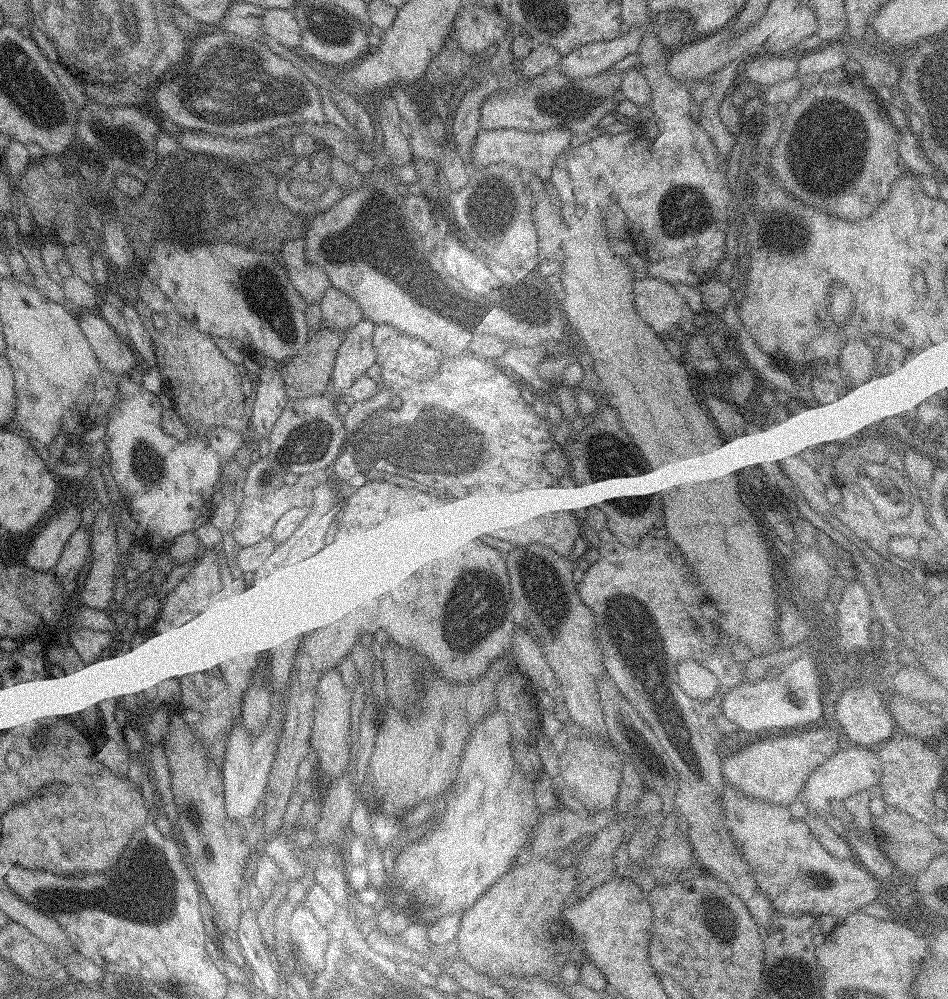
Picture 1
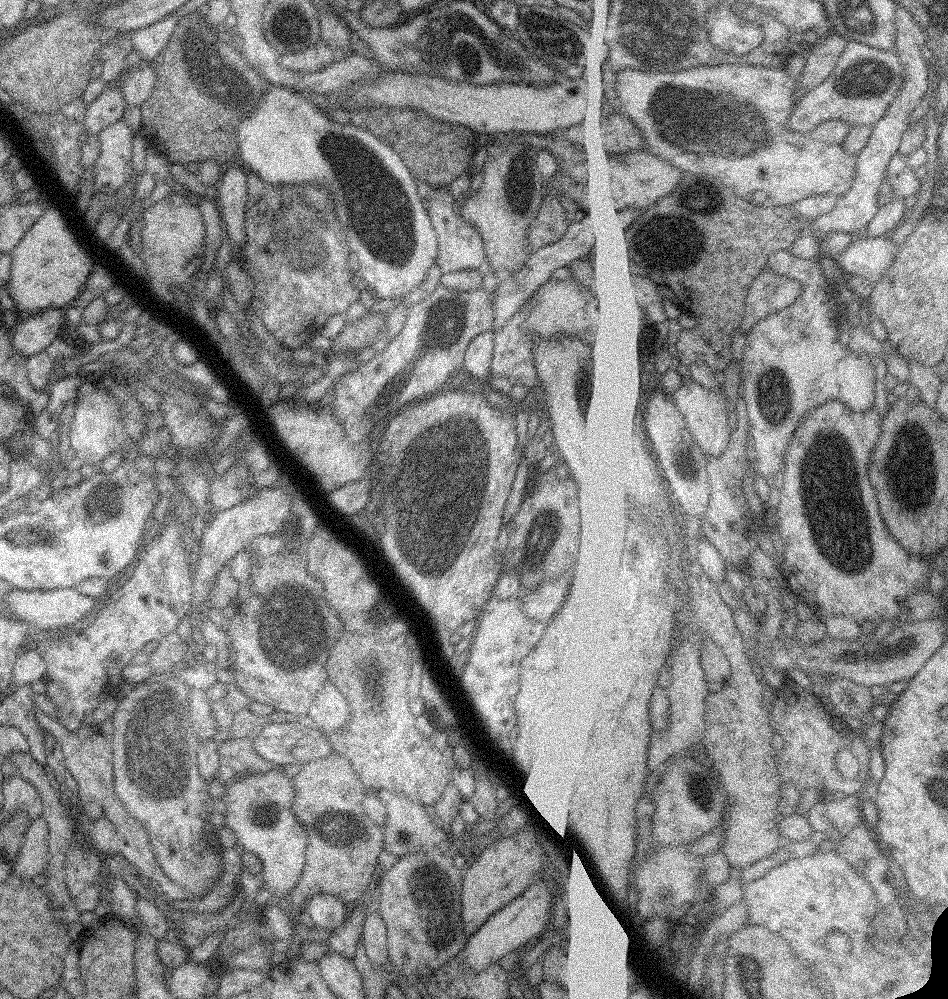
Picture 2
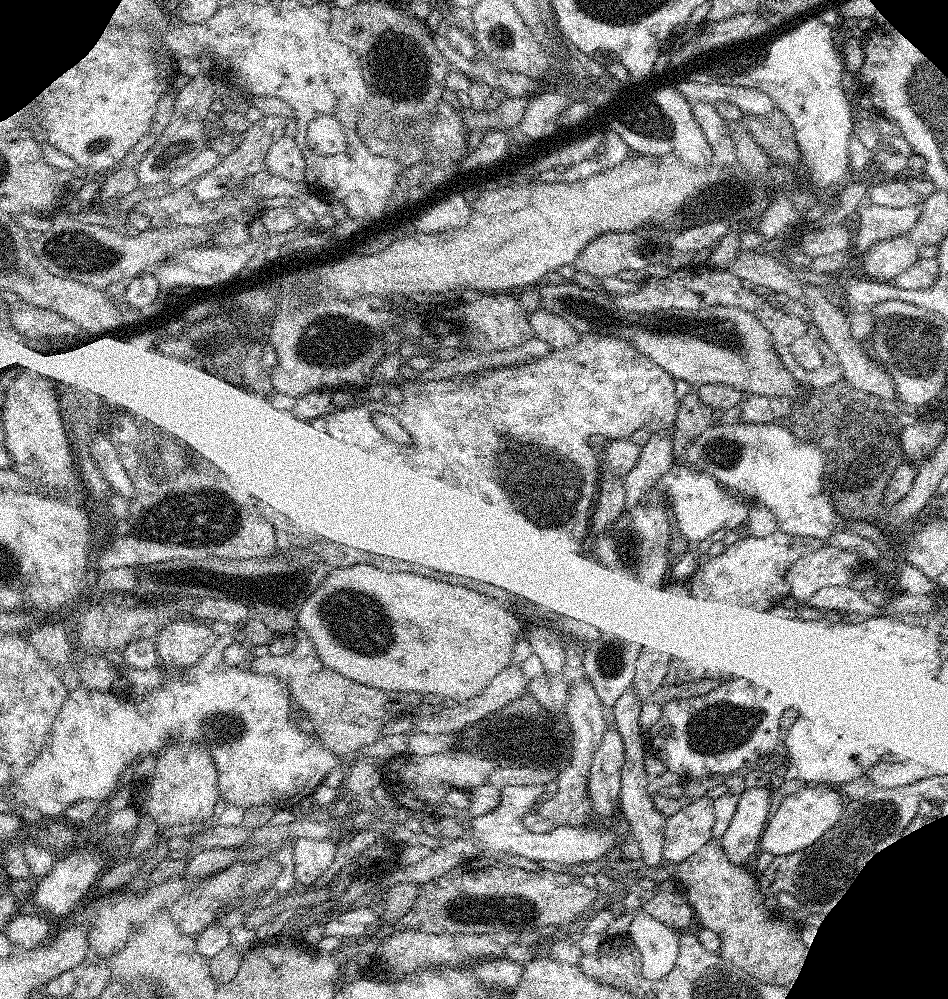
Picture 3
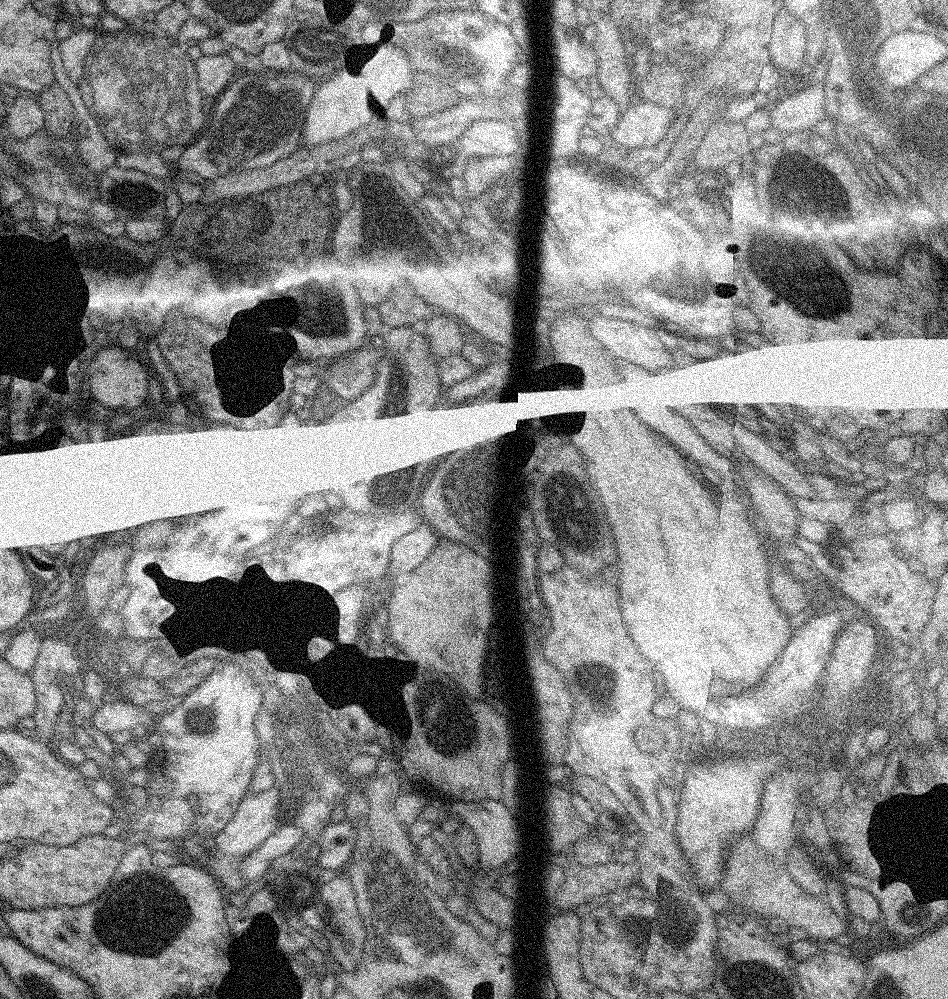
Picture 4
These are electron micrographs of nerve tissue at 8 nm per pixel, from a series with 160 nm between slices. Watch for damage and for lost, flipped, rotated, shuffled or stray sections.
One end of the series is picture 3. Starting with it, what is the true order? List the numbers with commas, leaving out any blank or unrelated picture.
3, 1, 4, 2

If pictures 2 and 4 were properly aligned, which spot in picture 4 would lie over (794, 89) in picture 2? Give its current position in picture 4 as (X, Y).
(512, 24)

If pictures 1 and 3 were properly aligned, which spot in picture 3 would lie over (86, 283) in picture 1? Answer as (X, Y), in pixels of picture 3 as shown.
(888, 589)

